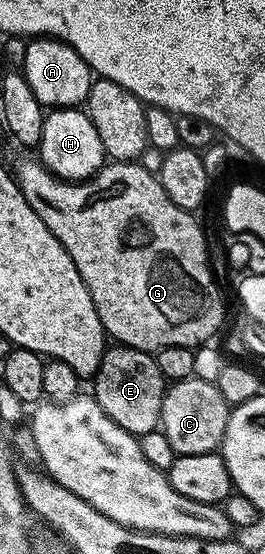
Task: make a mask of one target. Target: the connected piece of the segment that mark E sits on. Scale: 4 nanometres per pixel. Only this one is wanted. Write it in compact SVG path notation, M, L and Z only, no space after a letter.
M123 344L109 346L92 379L92 385L93 398L120 428L137 437L159 428L166 380L151 352L125 347Z

